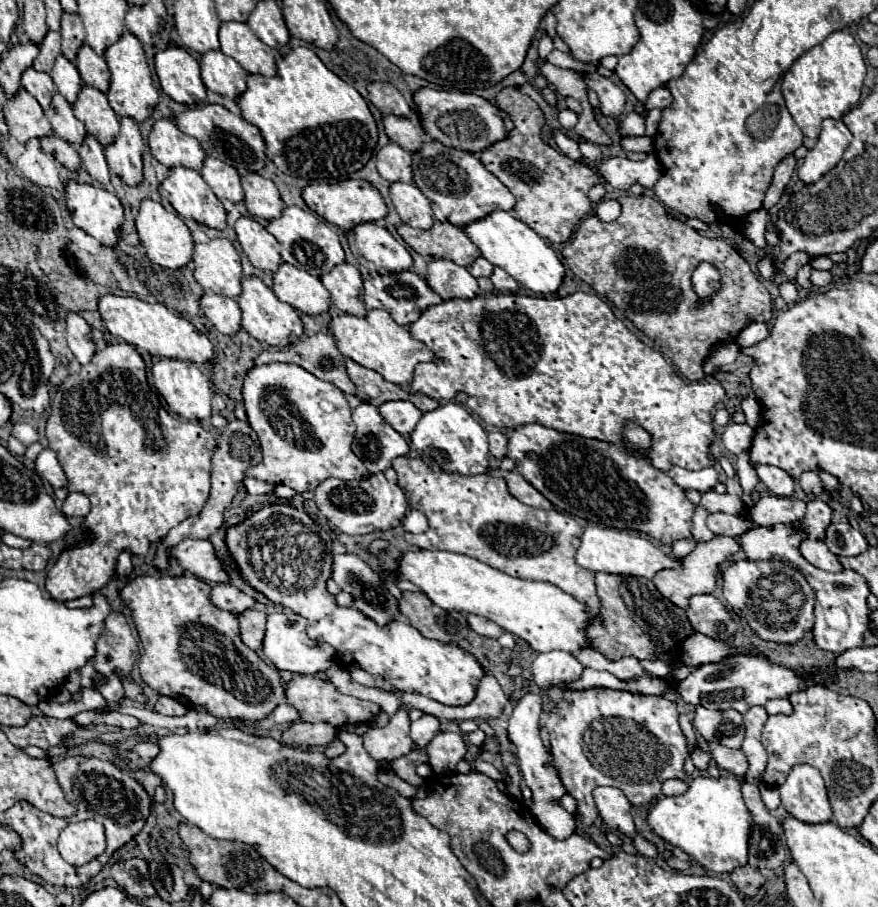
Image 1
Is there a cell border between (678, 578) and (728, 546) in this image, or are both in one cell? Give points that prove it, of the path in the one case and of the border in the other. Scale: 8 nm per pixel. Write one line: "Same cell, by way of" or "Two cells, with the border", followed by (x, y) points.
Same cell, by way of (704, 564)

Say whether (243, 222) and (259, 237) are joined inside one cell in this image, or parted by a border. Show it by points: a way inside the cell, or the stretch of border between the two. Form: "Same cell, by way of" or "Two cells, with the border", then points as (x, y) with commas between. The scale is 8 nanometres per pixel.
Same cell, by way of (252, 234)

